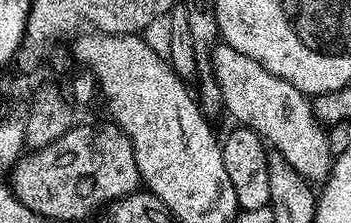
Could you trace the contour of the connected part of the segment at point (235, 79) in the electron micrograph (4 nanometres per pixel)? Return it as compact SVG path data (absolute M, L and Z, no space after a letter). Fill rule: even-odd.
M225 43L214 46L210 64L214 66L214 81L220 83L223 110L227 114L230 112L239 126L255 129L267 146L273 152L284 155L284 159L288 159L305 181L325 182L330 176L332 152L330 141L326 138L327 130L314 113L311 98L292 87L292 83L260 67L256 59L248 59L248 55Z

